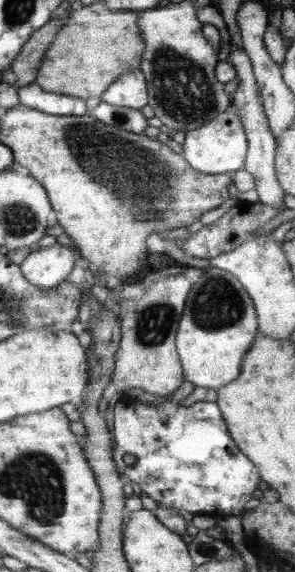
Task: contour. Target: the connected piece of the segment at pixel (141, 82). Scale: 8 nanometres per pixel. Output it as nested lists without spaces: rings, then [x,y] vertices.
[[[140,69],[131,70],[108,87],[102,101],[115,105],[115,107],[140,110],[147,105],[147,90],[148,82],[144,78],[144,72]]]

